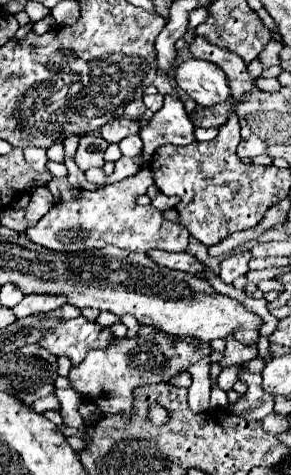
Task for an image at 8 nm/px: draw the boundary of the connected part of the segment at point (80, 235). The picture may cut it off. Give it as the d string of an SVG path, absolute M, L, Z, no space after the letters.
M146 169L120 183L106 185L98 191L86 191L80 199L54 205L34 227L26 230L26 236L30 241L54 251L88 251L106 245L116 245L136 253L146 253L148 249L186 251L190 237L186 227L166 221L162 211L154 205L136 205L136 195L146 194L152 184L153 173Z

